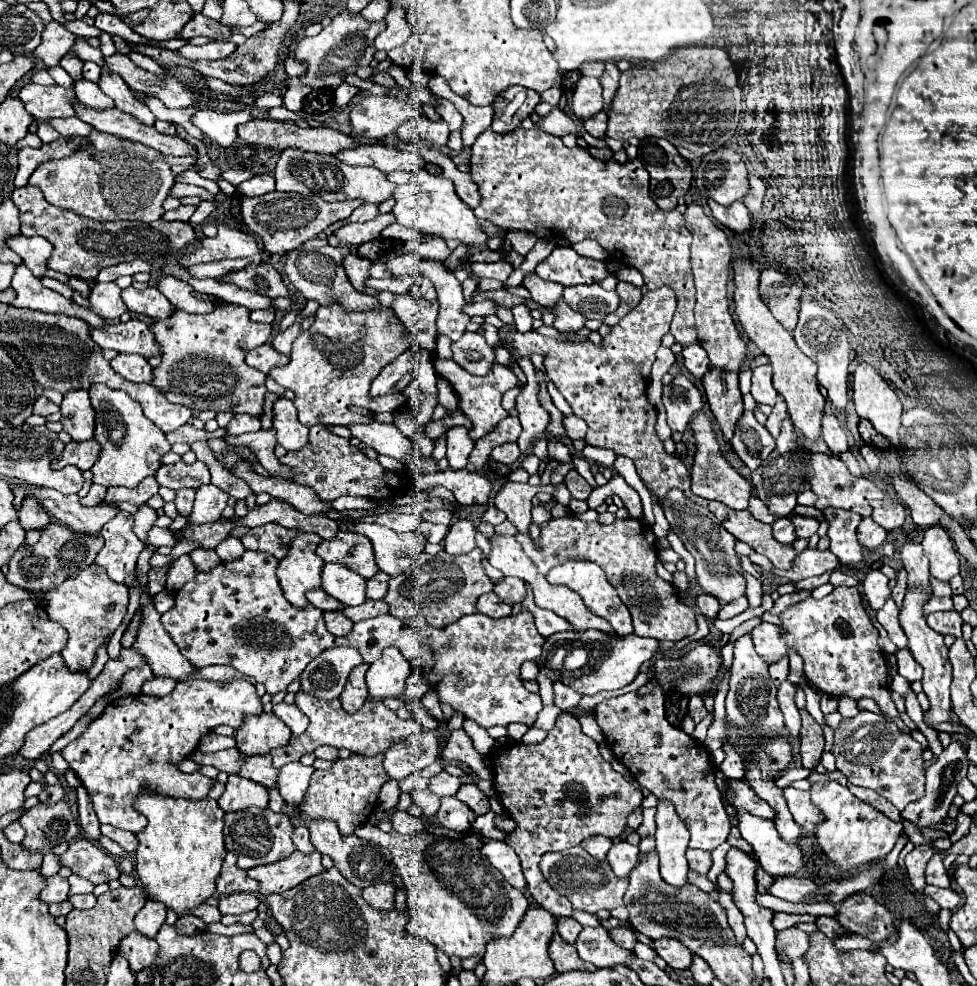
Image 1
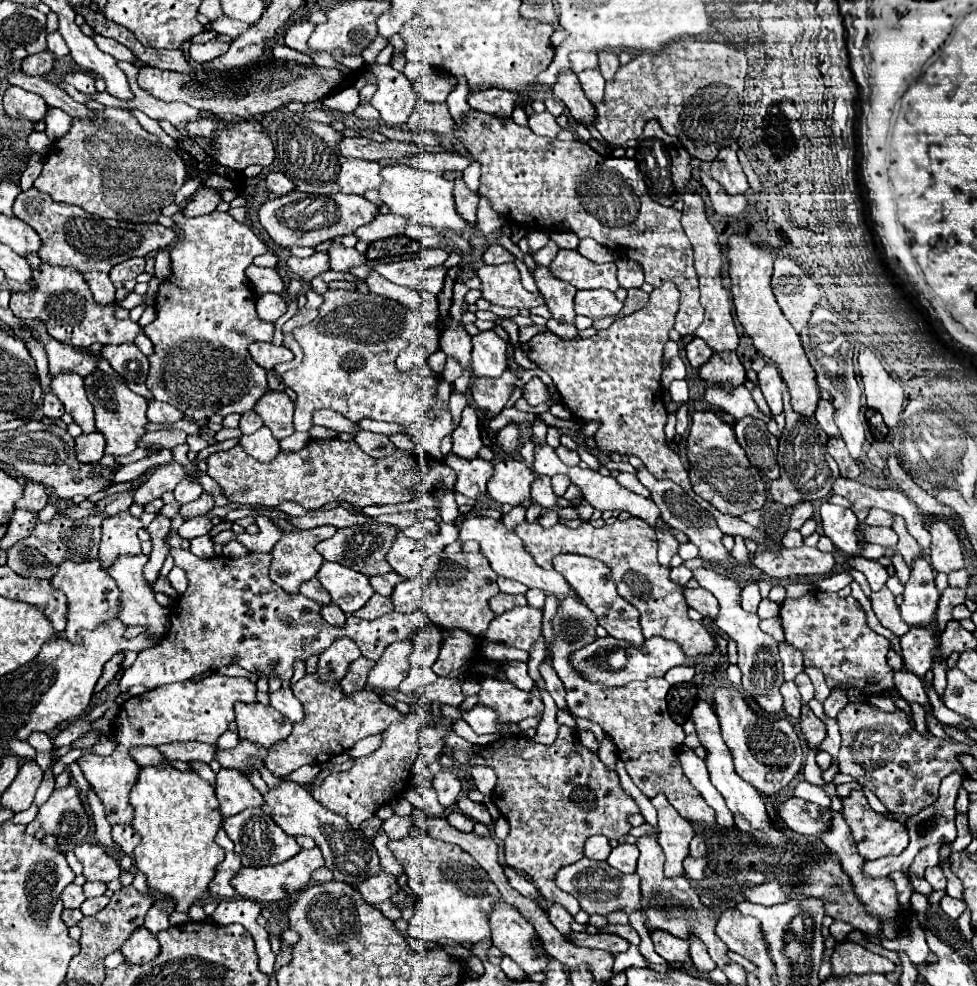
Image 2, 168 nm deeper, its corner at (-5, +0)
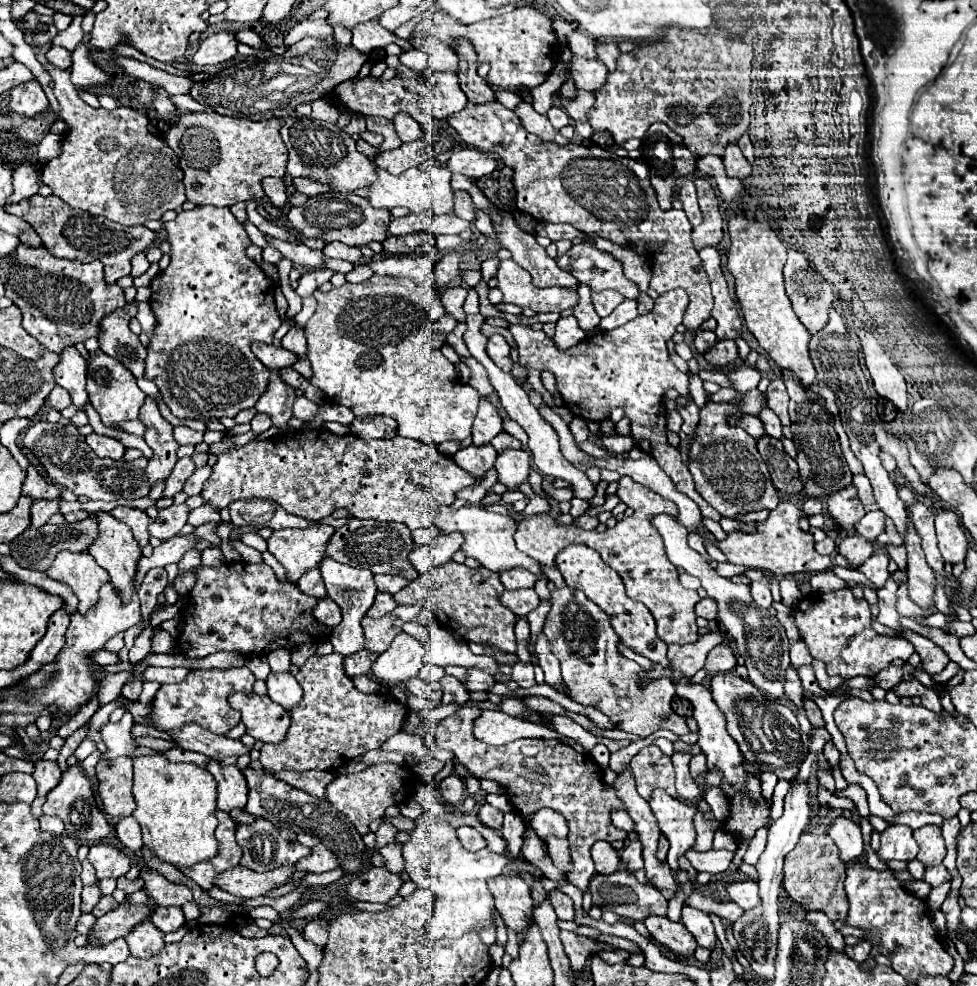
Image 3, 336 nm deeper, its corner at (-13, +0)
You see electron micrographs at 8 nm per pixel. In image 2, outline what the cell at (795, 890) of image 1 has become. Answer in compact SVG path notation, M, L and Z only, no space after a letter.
M777 882L751 886L751 888L743 890L743 896L747 902L763 904L763 906L773 906L773 904L781 904L781 902L789 900L789 892L785 888L781 888Z

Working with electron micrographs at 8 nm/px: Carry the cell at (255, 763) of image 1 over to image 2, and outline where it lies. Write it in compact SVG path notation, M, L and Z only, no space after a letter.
M241 740L231 750L217 748L217 760L223 768L237 768L239 772L245 772L247 768L251 768L249 756L259 756L263 760L267 756L267 748L259 748L259 746L251 744L249 740Z

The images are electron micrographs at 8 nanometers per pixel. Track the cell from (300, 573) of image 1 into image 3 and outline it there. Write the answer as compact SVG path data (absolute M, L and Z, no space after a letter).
M315 524L305 530L285 528L275 530L267 544L269 552L287 570L287 580L295 584L307 570L321 564L321 560L325 558L325 548L333 534L335 528L325 524Z

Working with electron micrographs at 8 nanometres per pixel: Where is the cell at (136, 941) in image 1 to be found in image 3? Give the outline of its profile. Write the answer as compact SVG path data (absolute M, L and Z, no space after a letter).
M141 922L137 924L127 936L125 936L131 956L135 958L153 958L159 954L165 946L163 934L151 924L151 922Z

